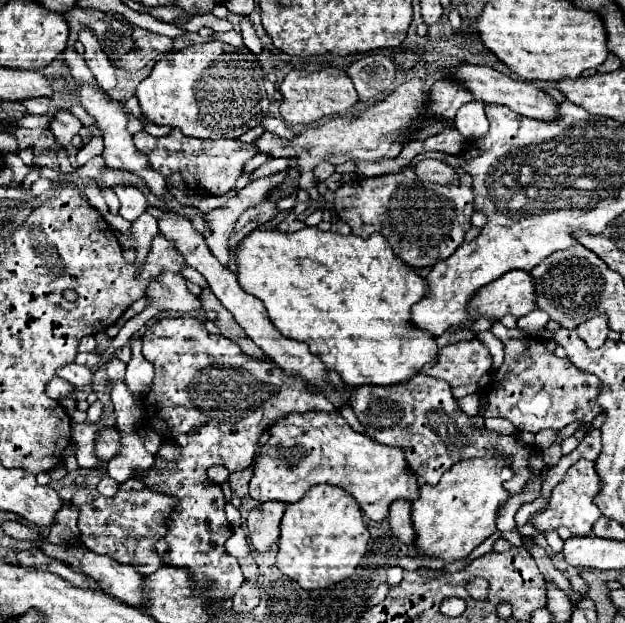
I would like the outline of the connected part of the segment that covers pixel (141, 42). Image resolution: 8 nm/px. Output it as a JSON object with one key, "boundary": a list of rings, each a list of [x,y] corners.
{"boundary":[[[129,24],[133,34],[133,42],[135,42],[135,48],[121,56],[121,58],[111,58],[113,66],[119,66],[123,70],[141,70],[147,62],[151,62],[157,54],[163,54],[163,52],[171,52],[173,50],[173,38],[167,38],[167,36],[161,36],[161,34],[153,34],[149,30],[143,30],[135,24]]]}

